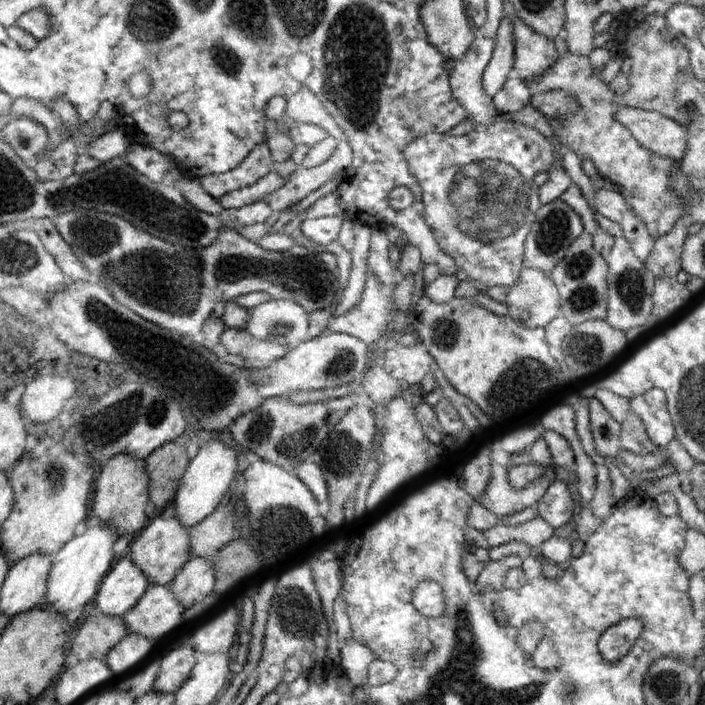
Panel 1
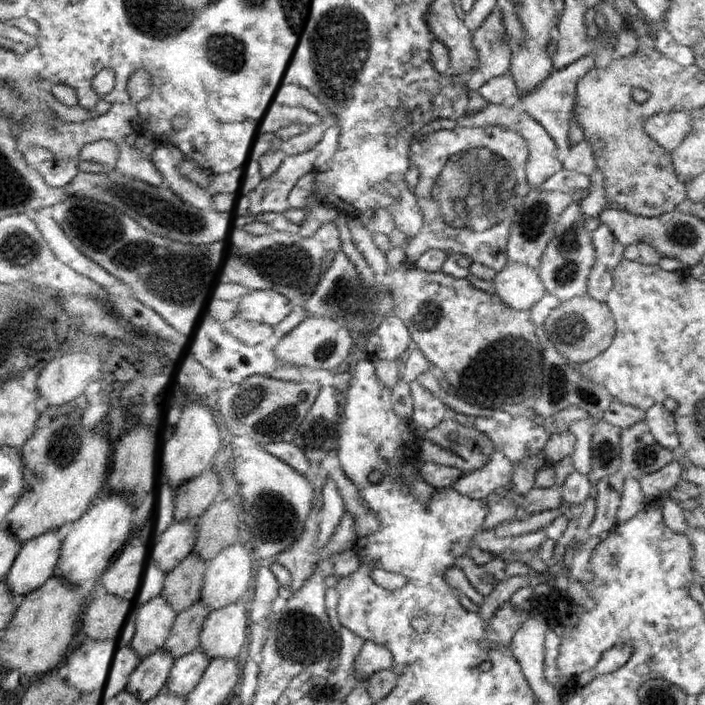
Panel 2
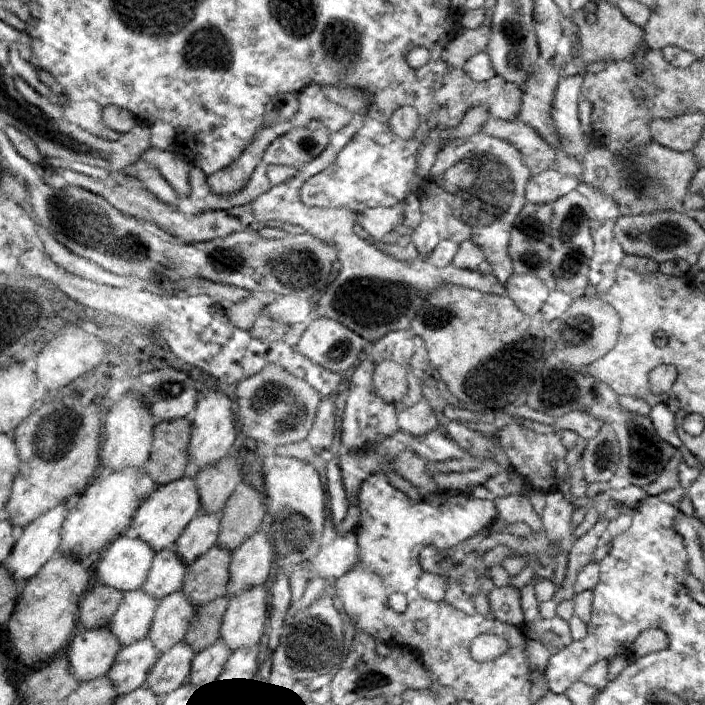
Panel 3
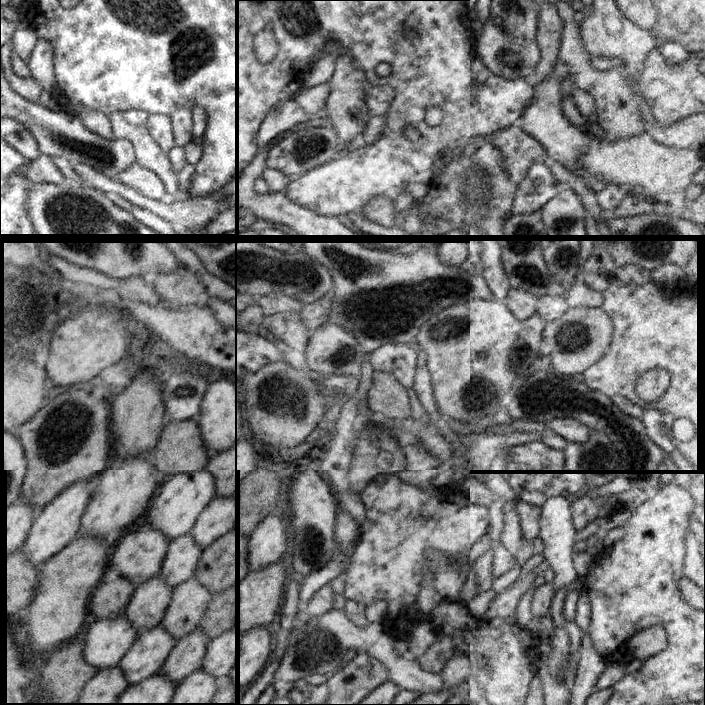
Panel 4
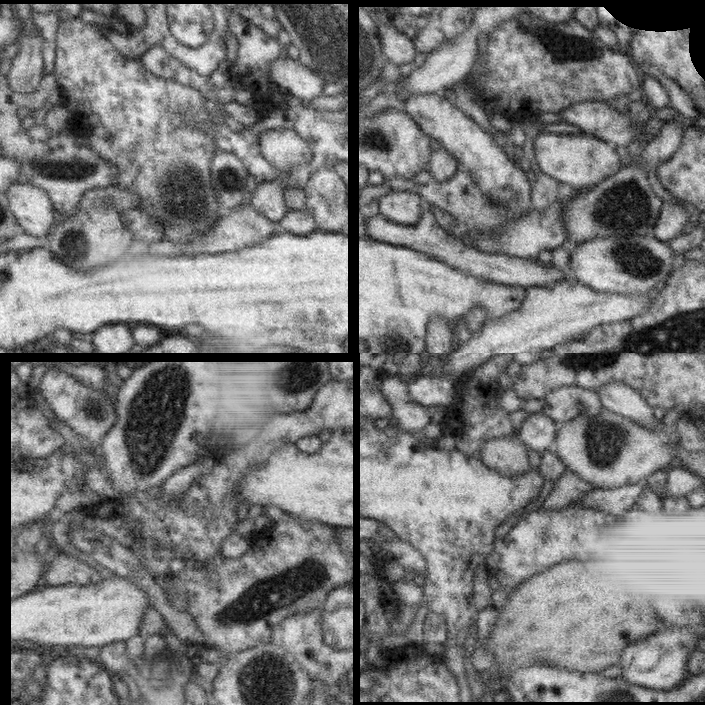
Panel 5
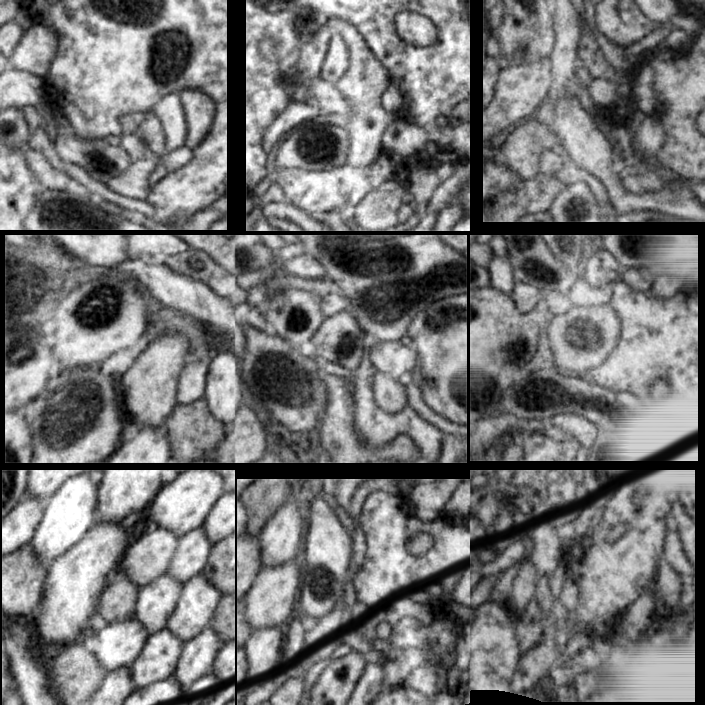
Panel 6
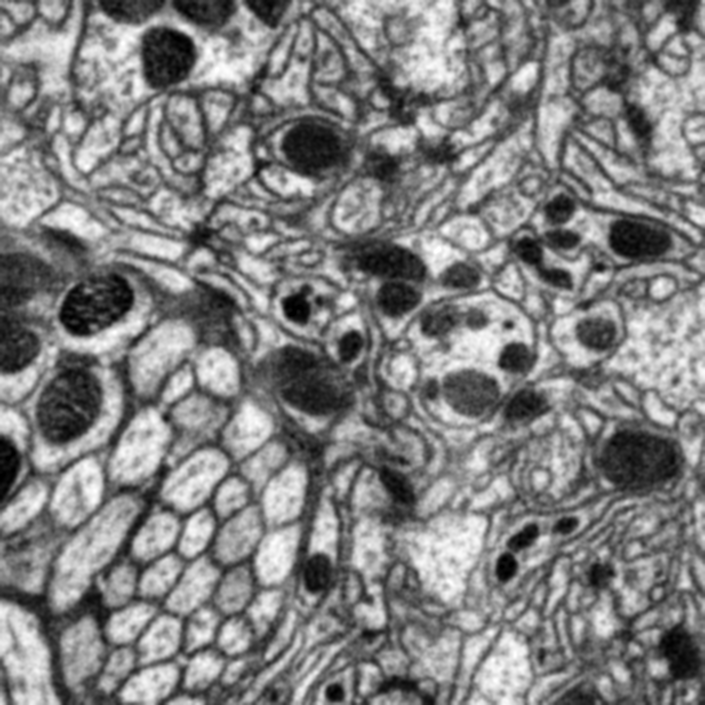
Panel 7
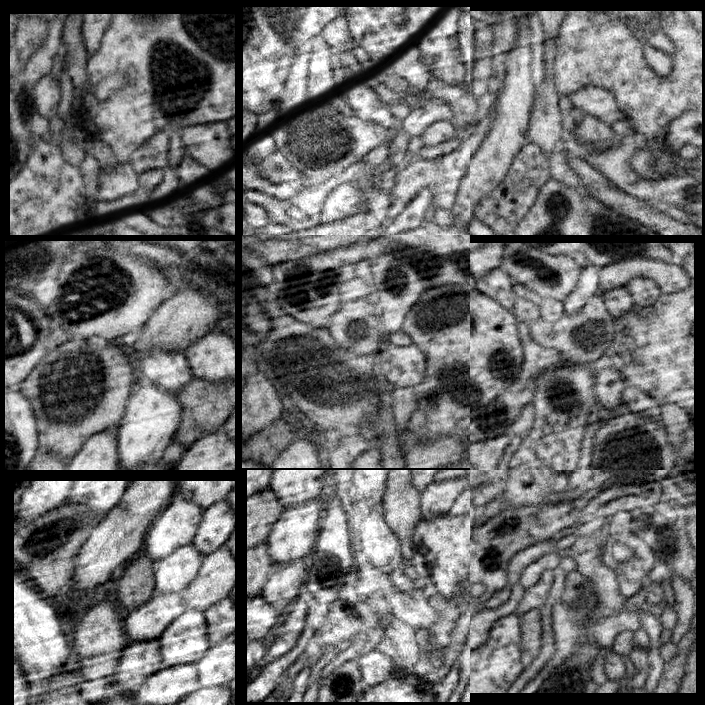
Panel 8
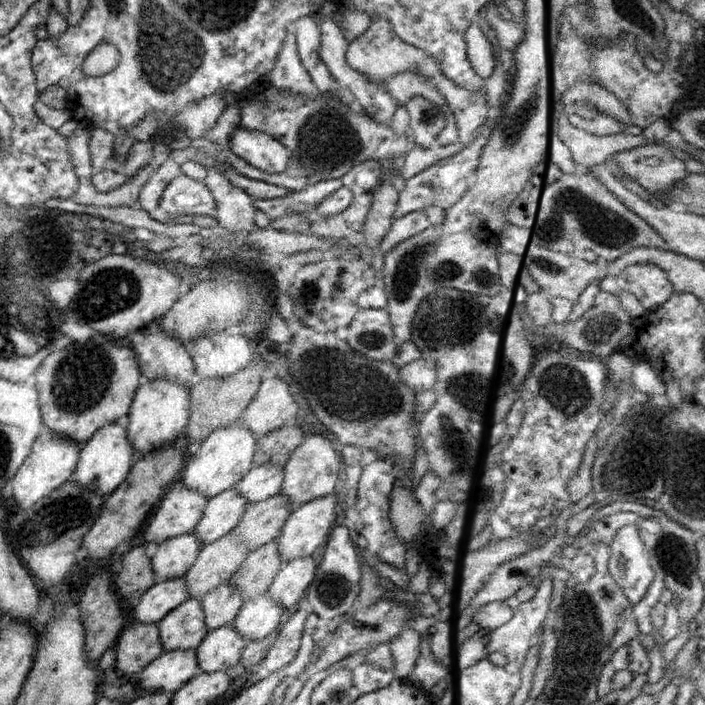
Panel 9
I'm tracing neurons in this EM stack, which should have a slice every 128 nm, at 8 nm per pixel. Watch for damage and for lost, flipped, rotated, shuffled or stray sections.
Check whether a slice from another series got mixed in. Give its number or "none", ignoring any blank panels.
5

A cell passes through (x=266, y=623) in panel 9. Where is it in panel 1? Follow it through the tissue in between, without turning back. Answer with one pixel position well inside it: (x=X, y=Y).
(x=177, y=668)

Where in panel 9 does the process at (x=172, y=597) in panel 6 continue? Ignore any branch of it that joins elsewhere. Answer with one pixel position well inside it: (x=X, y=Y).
(x=173, y=559)

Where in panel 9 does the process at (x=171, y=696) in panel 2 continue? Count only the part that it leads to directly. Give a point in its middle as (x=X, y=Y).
(x=222, y=649)

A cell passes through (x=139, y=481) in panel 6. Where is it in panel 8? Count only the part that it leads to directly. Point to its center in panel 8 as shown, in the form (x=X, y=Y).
(x=152, y=420)

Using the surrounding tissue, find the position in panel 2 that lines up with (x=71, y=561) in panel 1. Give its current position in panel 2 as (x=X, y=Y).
(x=74, y=552)

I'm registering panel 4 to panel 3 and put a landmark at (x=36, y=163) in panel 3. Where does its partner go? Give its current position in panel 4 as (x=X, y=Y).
(x=36, y=161)

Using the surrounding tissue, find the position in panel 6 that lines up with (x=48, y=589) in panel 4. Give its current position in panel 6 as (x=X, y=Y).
(x=46, y=599)

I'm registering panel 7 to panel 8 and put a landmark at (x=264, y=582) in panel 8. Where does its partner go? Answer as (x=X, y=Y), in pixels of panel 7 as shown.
(x=255, y=590)

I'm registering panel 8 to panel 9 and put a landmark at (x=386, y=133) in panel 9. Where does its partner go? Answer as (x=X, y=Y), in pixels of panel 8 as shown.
(x=379, y=125)

